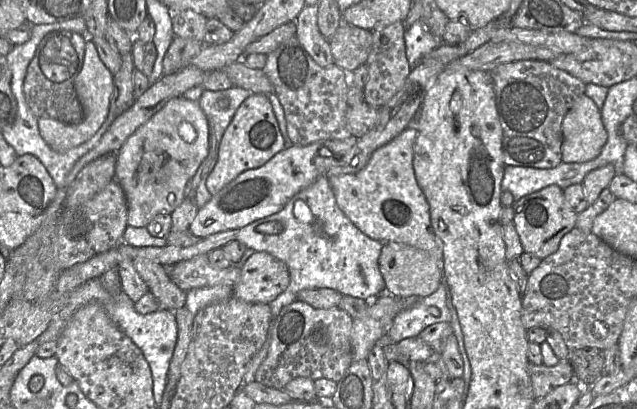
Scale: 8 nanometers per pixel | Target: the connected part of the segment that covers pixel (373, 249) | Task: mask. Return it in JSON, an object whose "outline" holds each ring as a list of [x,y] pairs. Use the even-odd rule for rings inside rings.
{"outline":[[[321,175],[311,185],[295,194],[280,211],[240,228],[236,240],[249,249],[267,252],[283,261],[289,271],[288,286],[269,303],[270,331],[243,376],[238,393],[255,381],[256,372],[269,351],[273,320],[283,307],[297,300],[299,291],[331,288],[342,295],[364,299],[367,302],[387,291],[378,265],[384,244],[363,234],[339,209],[326,175]],[[270,221],[280,222],[282,230],[276,234],[257,231],[258,225]]]}

